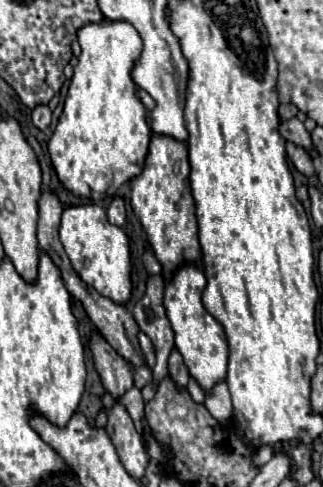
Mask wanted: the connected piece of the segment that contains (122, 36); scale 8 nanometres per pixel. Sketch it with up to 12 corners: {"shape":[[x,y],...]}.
{"shape":[[127,22],[87,24],[47,142],[61,184],[113,196],[151,128]]}

